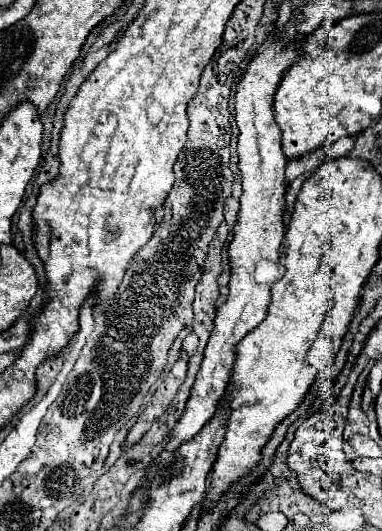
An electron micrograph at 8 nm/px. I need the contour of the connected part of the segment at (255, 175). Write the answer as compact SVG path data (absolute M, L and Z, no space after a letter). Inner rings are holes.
M272 24L272 32L268 36L268 42L258 50L254 60L250 62L242 82L236 90L236 124L240 130L238 136L238 158L240 158L240 172L242 172L242 196L240 196L240 214L238 222L234 226L234 240L228 246L230 254L230 294L228 300L216 310L214 318L214 330L210 334L210 340L204 348L204 360L200 366L200 372L196 376L196 382L192 386L192 394L186 406L186 412L182 414L180 422L174 426L170 434L170 442L162 450L162 464L172 462L174 448L196 436L204 422L214 414L214 406L218 398L226 392L228 380L232 376L234 360L236 360L236 346L238 342L256 328L266 318L266 308L270 304L270 288L276 280L284 276L284 266L278 262L278 248L284 238L284 166L286 156L280 148L282 134L274 120L272 112L272 100L274 92L278 88L278 82L286 68L292 66L300 56L300 48L288 44L282 46L278 40L278 30Z

